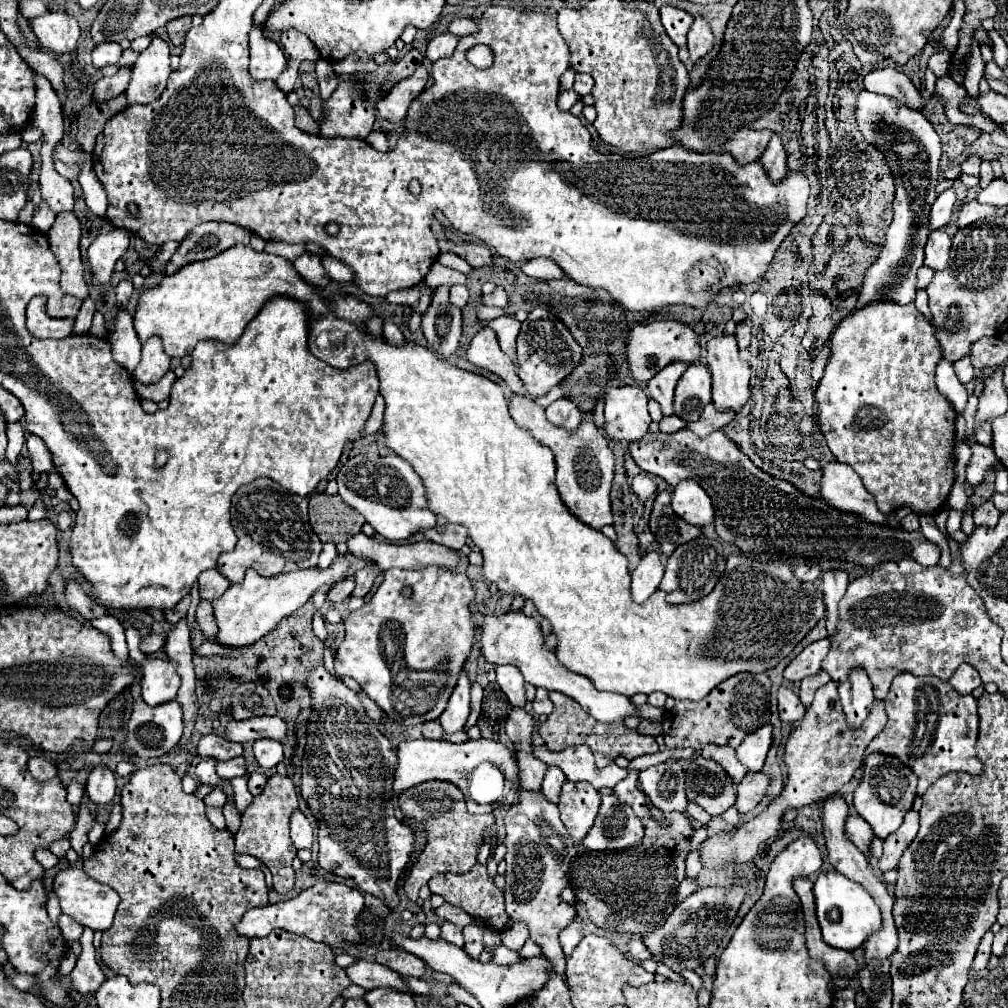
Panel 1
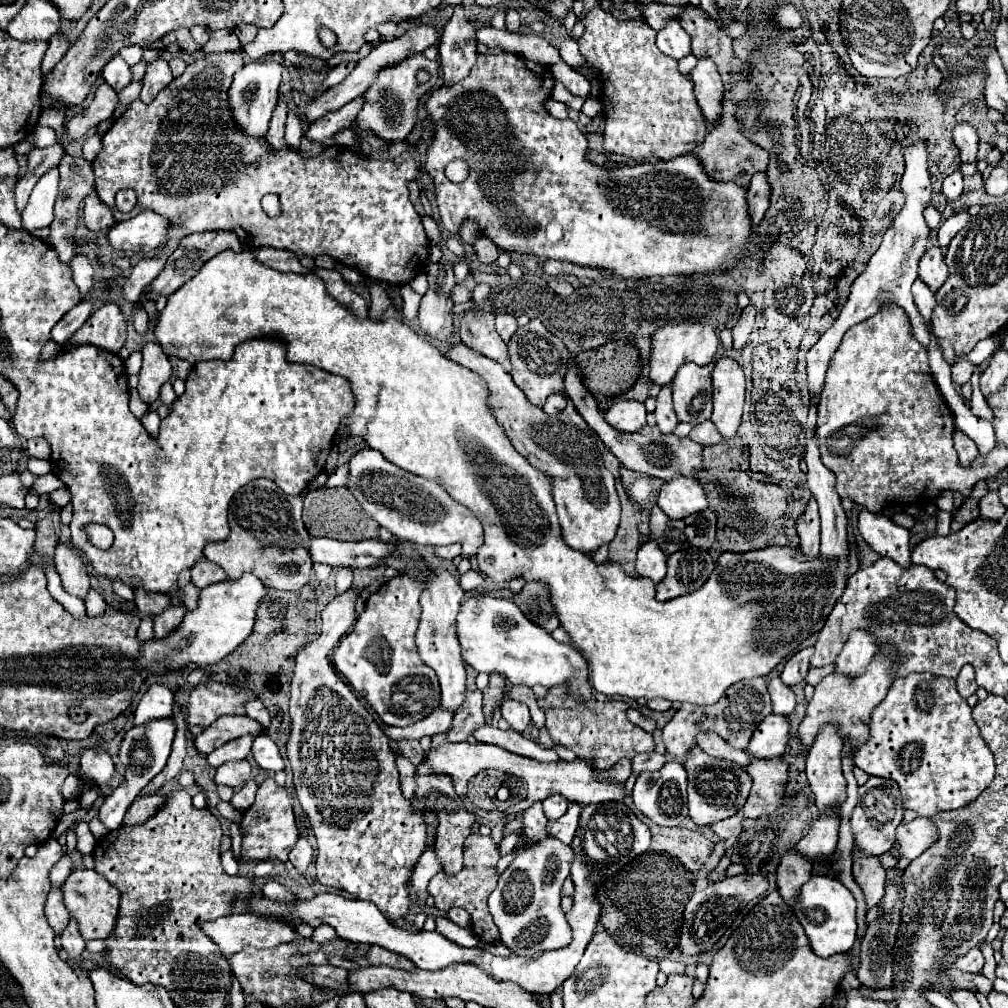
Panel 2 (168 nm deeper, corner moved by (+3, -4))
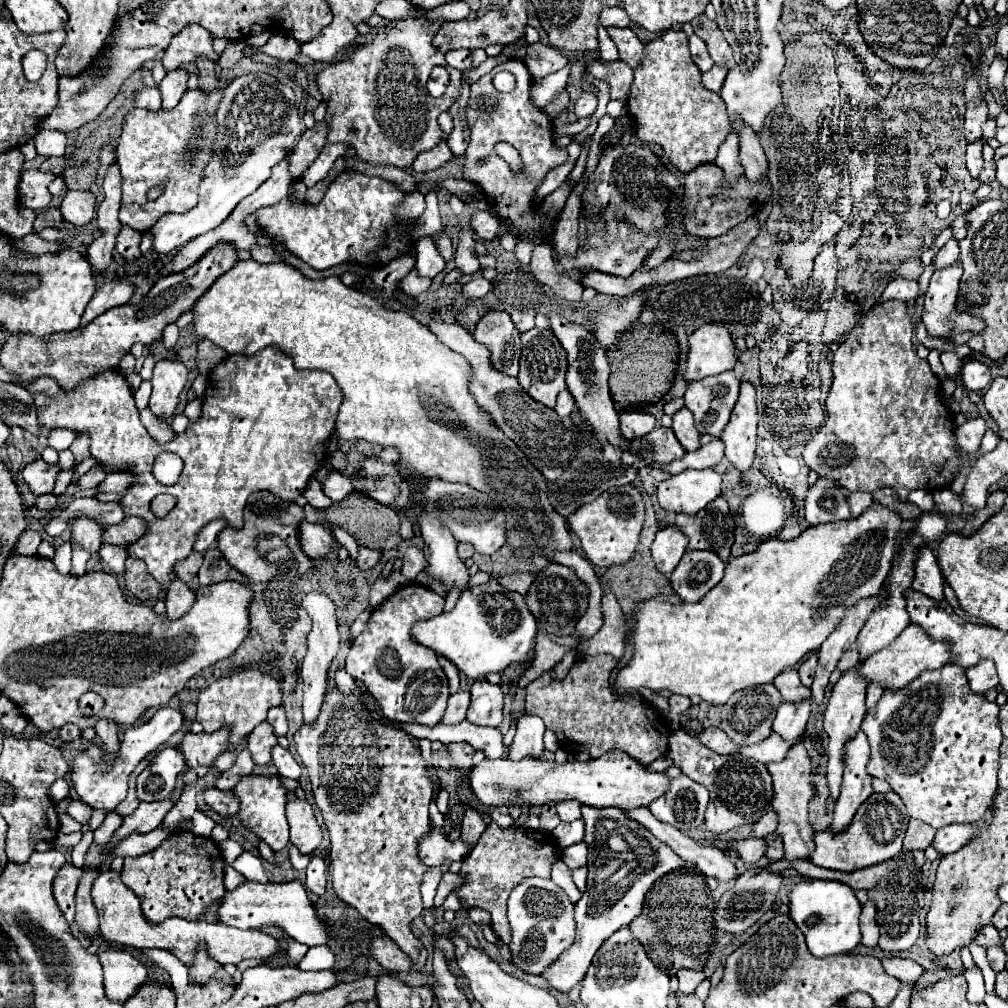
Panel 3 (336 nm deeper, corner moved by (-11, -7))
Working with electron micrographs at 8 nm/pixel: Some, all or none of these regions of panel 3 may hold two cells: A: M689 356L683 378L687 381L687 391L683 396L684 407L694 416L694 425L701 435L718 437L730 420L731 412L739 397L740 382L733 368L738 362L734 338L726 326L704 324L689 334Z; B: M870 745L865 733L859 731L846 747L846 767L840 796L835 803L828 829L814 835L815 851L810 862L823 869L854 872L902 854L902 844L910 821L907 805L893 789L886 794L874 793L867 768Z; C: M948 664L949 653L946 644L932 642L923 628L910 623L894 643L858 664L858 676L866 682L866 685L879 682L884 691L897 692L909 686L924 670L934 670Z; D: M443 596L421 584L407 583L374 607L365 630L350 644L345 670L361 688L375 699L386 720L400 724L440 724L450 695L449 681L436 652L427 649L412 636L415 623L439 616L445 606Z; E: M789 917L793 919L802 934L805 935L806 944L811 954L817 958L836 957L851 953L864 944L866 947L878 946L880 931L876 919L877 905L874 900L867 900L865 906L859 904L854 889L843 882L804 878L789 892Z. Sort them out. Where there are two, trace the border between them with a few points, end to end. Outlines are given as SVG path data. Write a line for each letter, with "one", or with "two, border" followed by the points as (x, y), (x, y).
A: two, border (731, 371), (706, 375), (688, 383)
B: two, border (874, 793), (856, 810), (853, 819), (845, 831), (840, 834), (834, 834), (827, 830)
C: one
D: one
E: two, border (862, 907), (859, 915), (860, 941), (862, 943)

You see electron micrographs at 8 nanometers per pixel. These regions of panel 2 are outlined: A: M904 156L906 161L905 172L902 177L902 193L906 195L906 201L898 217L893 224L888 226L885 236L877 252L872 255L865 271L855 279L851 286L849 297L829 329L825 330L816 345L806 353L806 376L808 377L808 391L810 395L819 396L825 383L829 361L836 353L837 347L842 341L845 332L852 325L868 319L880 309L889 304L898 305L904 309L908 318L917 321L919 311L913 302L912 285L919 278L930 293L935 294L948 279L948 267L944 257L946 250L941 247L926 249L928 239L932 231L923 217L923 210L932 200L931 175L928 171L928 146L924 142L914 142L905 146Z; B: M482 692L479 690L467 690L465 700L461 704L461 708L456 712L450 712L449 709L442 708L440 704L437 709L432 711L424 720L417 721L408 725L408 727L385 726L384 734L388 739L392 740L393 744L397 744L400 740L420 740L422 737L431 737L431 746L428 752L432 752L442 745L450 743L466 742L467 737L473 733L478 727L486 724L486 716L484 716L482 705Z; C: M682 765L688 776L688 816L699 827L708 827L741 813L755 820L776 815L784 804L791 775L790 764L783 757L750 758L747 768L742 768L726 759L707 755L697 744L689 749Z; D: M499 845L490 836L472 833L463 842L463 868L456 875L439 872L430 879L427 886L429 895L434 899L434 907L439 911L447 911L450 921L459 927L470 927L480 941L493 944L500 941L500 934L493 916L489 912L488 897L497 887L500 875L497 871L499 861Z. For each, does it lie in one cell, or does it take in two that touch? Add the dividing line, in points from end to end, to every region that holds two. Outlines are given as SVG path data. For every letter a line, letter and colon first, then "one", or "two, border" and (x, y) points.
A: two, border (926, 249), (918, 261), (918, 277)
B: two, border (454, 712), (448, 729), (436, 732), (431, 737)
C: two, border (746, 768), (752, 783), (741, 812)
D: two, border (448, 912), (453, 906), (461, 907), (469, 916), (470, 926)

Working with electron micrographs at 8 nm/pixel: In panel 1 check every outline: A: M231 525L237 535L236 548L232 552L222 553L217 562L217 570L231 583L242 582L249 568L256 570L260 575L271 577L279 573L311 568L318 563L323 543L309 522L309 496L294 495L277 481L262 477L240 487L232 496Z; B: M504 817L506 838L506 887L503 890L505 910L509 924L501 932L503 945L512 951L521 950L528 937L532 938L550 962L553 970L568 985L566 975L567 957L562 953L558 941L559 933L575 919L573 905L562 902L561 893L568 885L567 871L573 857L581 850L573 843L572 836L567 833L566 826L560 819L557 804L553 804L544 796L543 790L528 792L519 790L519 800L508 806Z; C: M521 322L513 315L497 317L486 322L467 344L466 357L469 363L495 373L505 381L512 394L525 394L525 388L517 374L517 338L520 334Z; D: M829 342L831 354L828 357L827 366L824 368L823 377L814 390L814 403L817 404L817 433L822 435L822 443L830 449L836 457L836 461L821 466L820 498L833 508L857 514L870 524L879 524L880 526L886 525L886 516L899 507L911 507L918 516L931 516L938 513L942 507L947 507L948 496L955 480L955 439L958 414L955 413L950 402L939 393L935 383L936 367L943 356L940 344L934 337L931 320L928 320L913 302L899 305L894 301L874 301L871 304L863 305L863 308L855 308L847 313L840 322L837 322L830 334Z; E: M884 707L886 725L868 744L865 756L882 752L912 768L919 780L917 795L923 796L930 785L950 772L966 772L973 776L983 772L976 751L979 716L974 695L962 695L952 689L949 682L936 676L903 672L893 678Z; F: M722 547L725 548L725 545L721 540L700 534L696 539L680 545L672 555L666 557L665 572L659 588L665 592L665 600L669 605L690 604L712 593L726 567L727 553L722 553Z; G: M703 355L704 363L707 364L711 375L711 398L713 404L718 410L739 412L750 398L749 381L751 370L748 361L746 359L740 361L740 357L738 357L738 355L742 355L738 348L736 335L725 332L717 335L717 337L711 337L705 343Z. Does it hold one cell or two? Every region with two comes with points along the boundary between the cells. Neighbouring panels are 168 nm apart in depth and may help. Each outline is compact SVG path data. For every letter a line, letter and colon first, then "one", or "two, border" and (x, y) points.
A: one
B: two, border (509, 920), (522, 922), (527, 927), (529, 936)
C: two, border (485, 326), (494, 333), (499, 348), (516, 364)
D: two, border (836, 461), (845, 462), (858, 475), (865, 489), (873, 497), (875, 505), (885, 516)
E: one
F: one
G: one

